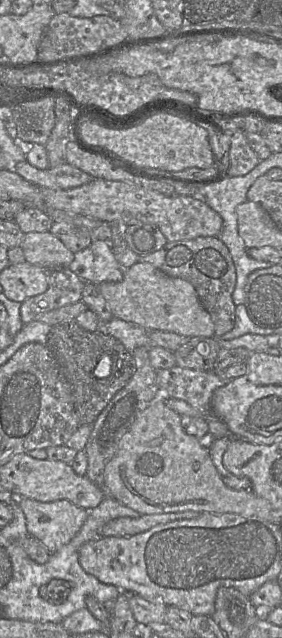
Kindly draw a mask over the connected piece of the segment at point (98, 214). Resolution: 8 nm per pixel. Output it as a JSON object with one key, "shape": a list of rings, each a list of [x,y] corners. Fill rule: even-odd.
{"shape":[[[93,179],[89,183],[71,189],[40,189],[47,207],[109,223],[119,223],[121,226],[150,223],[160,229],[168,242],[191,240],[197,237],[217,237],[223,226],[223,220],[217,212],[192,196],[168,197],[127,182]]]}

